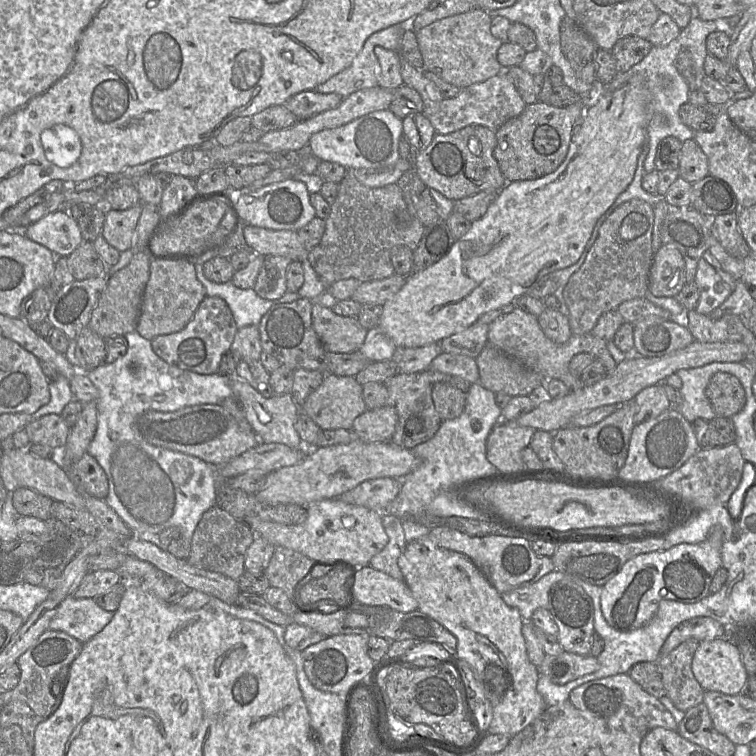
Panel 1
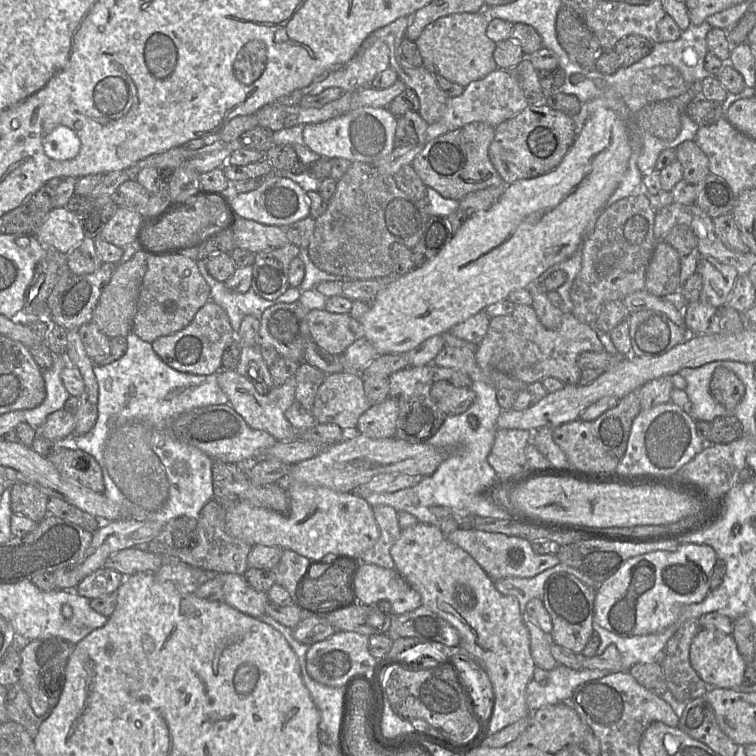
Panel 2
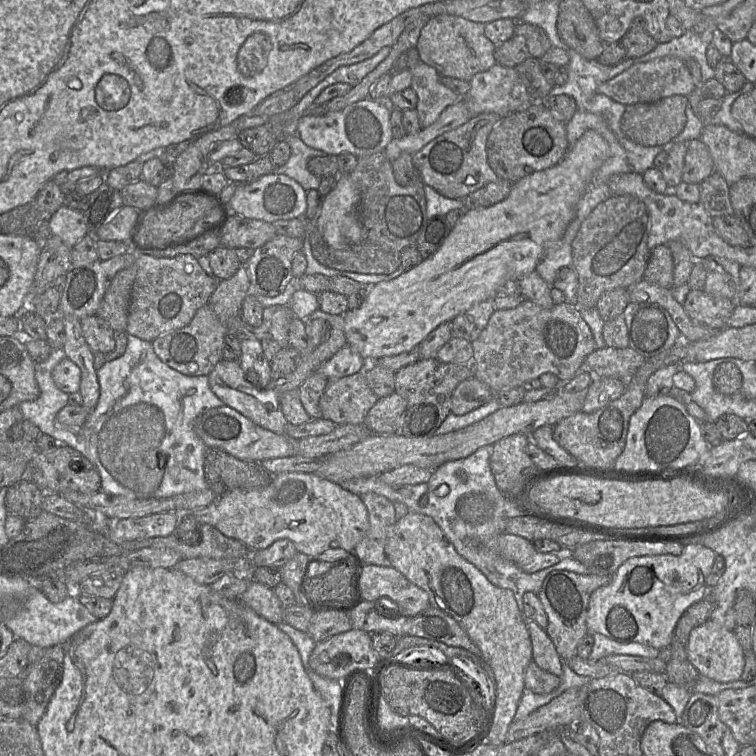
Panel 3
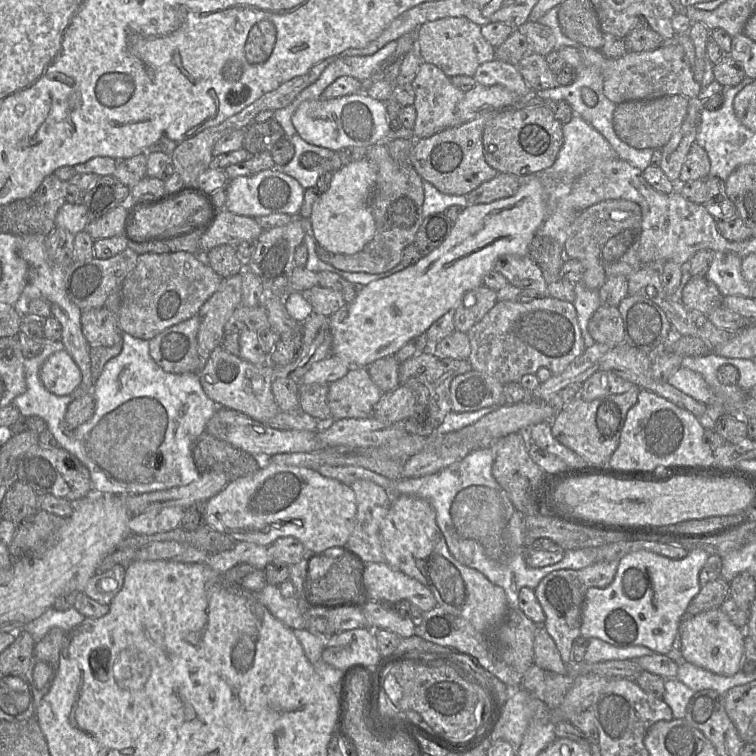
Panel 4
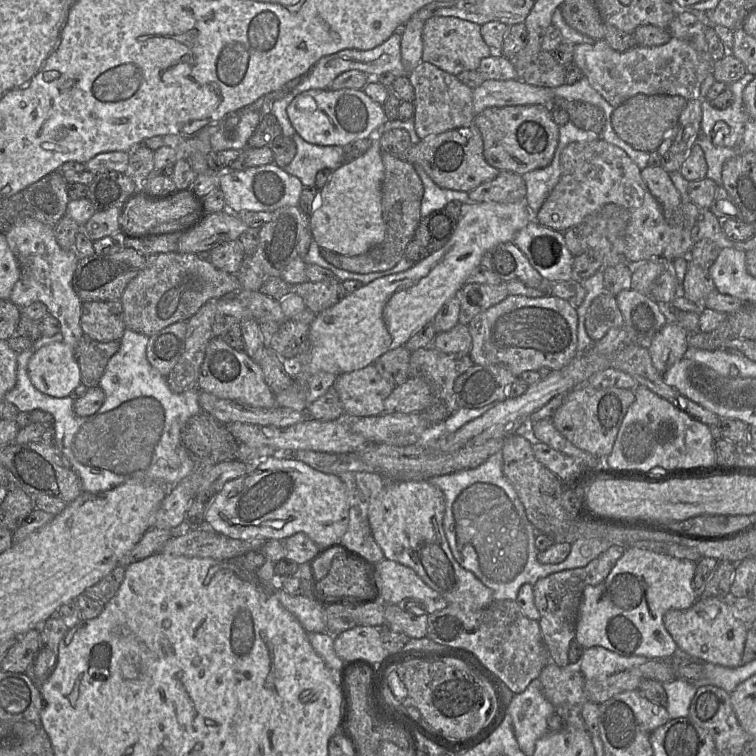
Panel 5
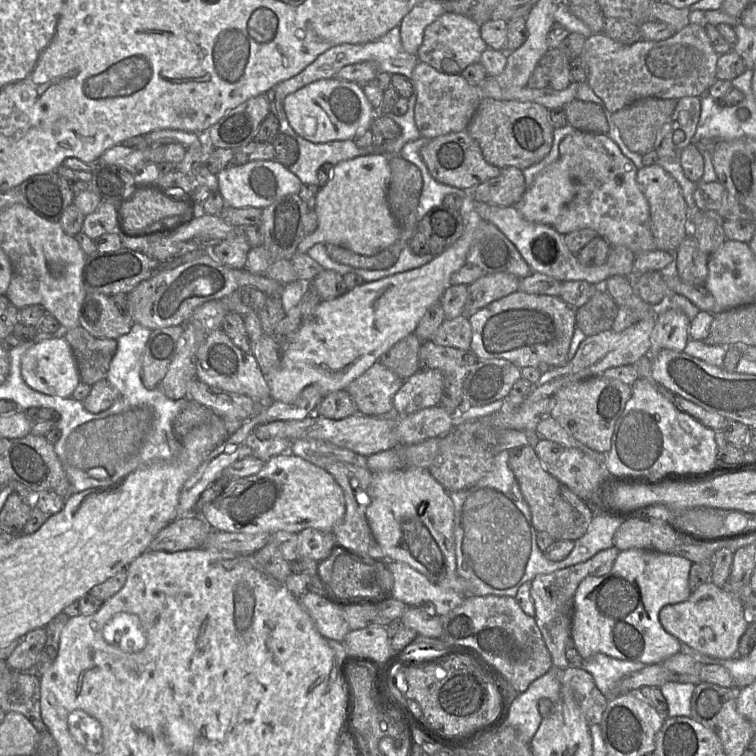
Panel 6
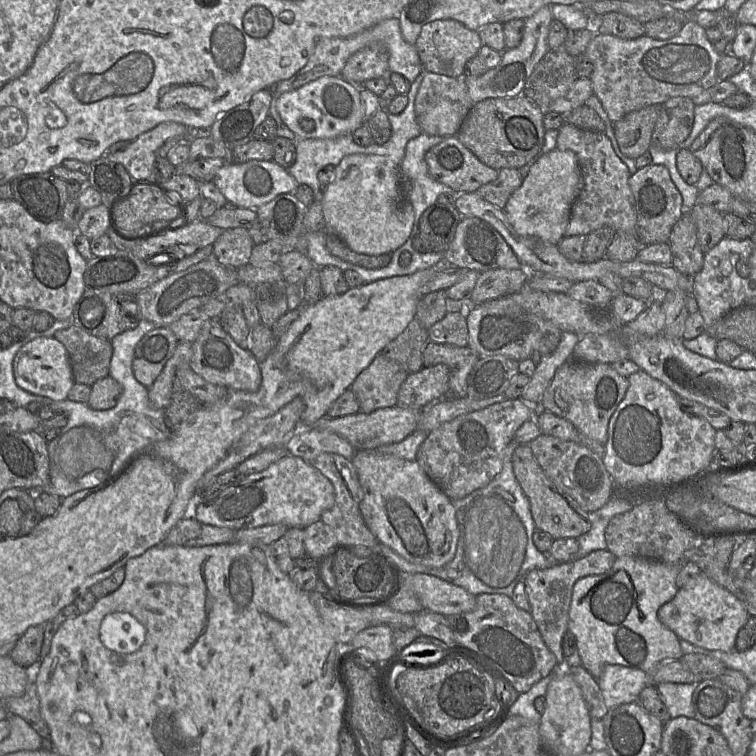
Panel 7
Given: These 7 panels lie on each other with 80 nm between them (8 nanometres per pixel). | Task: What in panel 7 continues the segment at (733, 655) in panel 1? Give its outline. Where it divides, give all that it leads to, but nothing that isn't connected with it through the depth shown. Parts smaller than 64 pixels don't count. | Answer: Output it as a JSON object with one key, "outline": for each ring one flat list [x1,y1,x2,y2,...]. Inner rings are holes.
{"outline":[[703,572,679,588,675,597,658,610,659,621,673,631,680,640,707,650,722,652,736,650,738,632,749,617,746,608,737,597]]}

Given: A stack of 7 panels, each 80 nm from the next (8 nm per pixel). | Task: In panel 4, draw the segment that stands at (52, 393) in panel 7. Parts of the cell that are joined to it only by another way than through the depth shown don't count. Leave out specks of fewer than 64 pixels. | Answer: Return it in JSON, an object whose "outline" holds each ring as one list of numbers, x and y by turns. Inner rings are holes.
{"outline":[[63,349,51,354,42,364,39,378,49,392,65,396,80,386,81,372,73,358]]}

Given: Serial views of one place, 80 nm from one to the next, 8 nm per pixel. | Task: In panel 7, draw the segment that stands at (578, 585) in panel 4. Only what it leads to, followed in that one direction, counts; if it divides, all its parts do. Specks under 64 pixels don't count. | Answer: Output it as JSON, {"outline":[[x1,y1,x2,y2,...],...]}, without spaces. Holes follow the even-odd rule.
{"outline":[[608,549,596,550,585,557,576,558,570,562,556,563,545,569,531,570,525,576,524,584,530,604,530,613,537,624,543,641,555,655,558,666,565,667,562,641,565,633,568,631,569,611,575,583,586,576,600,575,608,572,615,560,615,555,608,551]]}

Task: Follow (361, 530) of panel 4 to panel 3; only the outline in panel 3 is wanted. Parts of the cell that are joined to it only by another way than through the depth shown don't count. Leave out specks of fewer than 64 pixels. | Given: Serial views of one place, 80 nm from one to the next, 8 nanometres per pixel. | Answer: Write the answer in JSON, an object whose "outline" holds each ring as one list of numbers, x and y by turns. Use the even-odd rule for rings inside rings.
{"outline":[[371,492,362,494,360,498,367,508,369,530,353,551,365,564,390,567,385,544,389,531,396,522,393,502]]}

